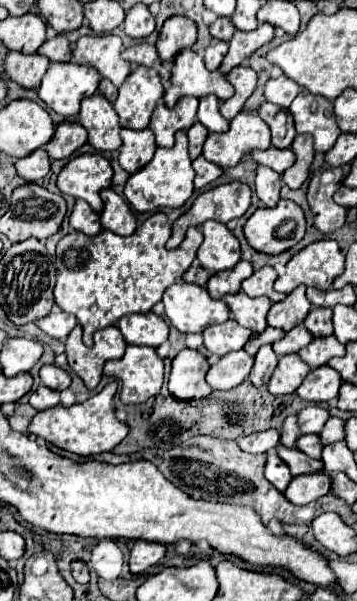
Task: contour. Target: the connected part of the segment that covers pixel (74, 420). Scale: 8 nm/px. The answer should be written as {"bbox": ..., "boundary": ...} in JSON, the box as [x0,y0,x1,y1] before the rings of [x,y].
{"bbox":[29,382,129,456],"boundary":[[[109,382],[99,394],[87,398],[81,404],[73,404],[69,408],[59,404],[55,408],[37,412],[35,418],[31,420],[29,432],[45,442],[51,442],[79,456],[93,456],[93,454],[109,452],[129,434],[129,426],[115,416],[115,408],[113,408],[115,392],[117,392],[117,382]]]}

